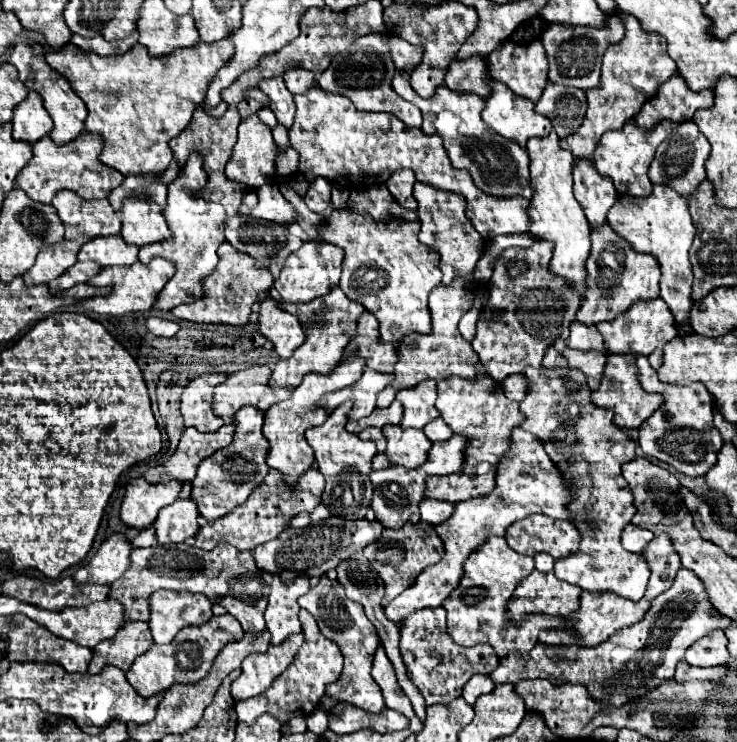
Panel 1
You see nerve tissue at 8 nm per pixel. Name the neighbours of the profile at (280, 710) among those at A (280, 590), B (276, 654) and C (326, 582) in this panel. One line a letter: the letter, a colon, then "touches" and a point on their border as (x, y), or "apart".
A: touches (299, 620)
B: touches (278, 675)
C: touches (332, 640)

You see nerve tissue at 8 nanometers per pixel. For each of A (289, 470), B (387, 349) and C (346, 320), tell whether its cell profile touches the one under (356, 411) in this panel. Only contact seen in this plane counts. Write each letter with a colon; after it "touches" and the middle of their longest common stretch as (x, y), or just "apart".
A: touches (361, 375)
B: touches (378, 371)
C: apart

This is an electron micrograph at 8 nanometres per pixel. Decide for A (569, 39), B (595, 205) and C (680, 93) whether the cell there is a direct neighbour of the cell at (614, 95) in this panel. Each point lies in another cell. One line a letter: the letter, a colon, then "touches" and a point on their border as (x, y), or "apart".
A: touches (610, 45)
B: touches (583, 161)
C: touches (654, 95)

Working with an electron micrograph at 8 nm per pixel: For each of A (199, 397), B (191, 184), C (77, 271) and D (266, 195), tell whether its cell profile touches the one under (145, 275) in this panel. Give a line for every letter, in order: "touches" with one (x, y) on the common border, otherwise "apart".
A: apart
B: touches (168, 279)
C: touches (93, 276)
D: apart

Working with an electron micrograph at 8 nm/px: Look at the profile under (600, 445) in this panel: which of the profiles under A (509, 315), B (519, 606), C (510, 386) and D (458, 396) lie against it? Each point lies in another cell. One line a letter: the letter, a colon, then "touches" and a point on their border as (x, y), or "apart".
A: touches (533, 367)
B: touches (566, 581)
C: touches (529, 386)
D: touches (522, 413)

